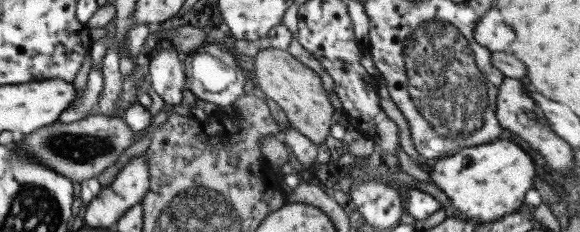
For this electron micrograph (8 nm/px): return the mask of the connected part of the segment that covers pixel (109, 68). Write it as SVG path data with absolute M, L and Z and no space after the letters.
M111 46L105 51L101 63L101 74L103 74L103 85L100 96L98 97L98 106L101 115L111 116L113 106L119 98L121 92L122 76L118 69L118 54Z

